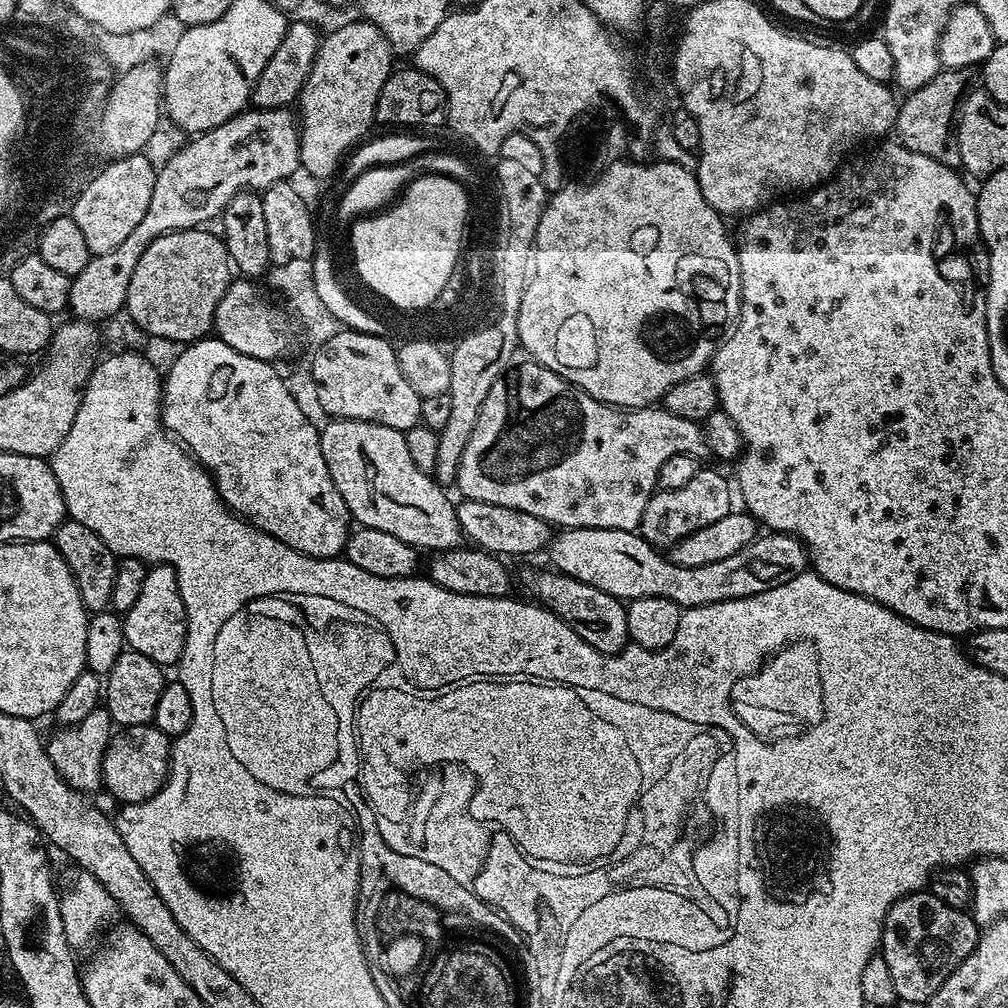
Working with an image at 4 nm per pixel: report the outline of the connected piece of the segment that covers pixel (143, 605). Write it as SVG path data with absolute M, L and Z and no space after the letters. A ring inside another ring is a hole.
M154 564L149 567L146 582L138 594L134 606L123 613L124 642L131 651L146 654L154 663L161 666L179 665L180 655L186 646L185 634L188 632L188 619L178 590L176 571L168 564Z

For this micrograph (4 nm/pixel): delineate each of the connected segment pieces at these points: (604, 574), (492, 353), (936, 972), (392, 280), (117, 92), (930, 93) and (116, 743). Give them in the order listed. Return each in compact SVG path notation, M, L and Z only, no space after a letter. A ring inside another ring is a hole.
M613 528L557 531L546 549L547 556L547 563L555 571L578 578L578 582L586 582L586 586L594 586L594 590L602 590L616 600L670 598L670 602L682 610L750 598L774 590L774 586L782 586L810 568L808 549L800 539L787 532L773 531L757 535L756 539L742 546L742 550L730 554L730 558L710 562L710 566L678 566L663 551L640 537L639 531Z
M504 312L500 321L493 328L481 326L474 339L464 341L463 347L456 352L455 364L450 365L450 418L446 426L439 432L438 462L434 479L441 486L455 485L458 466L462 462L462 454L466 454L466 442L470 442L470 434L474 434L474 426L478 422L478 414L482 410L482 402L486 402L486 394L490 394L490 386L499 376L507 372L504 361L512 352L512 341L519 339L516 329L516 312ZM449 484L449 485L448 485Z
M930 890L911 892L894 901L884 919L879 951L886 958L897 997L908 1004L923 1006L972 953L980 934L981 929L967 911L946 906Z
M425 174L416 177L402 195L391 206L361 218L351 225L352 260L360 261L362 273L393 300L408 305L427 303L439 291L451 268L453 257L460 249L460 215L464 209L466 195L459 179L451 176Z
M156 62L135 65L132 70L119 73L115 79L106 92L109 101L104 128L113 148L108 156L135 156L145 151L144 147L151 142L160 124L160 116L162 120L162 68Z
M944 68L937 72L934 78L930 78L930 82L926 82L926 86L922 86L918 90L907 93L899 101L896 109L896 123L894 125L895 135L898 137L898 143L904 148L914 150L914 154L924 154L926 158L934 158L938 162L950 166L951 168L960 168L960 155L958 154L958 146L956 145L956 137L953 135L954 125L958 115L958 109L962 103L962 97L969 91L968 76L970 76L967 68Z
M143 724L120 728L106 746L106 754L102 758L100 778L103 787L121 805L146 802L164 785L168 776L168 760L172 757L170 737L162 734L156 725Z

